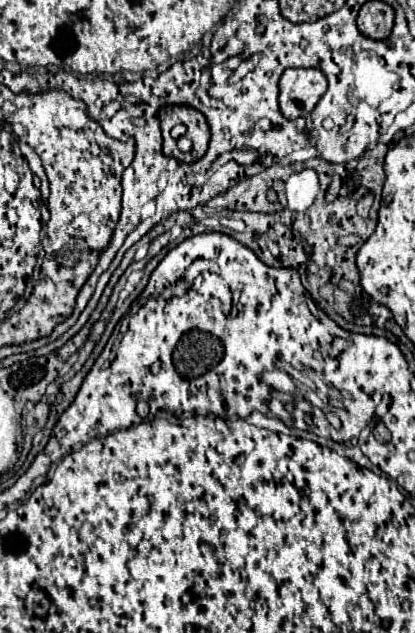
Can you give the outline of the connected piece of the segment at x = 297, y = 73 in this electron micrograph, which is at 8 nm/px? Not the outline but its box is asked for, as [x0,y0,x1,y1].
[278,68,326,118]

